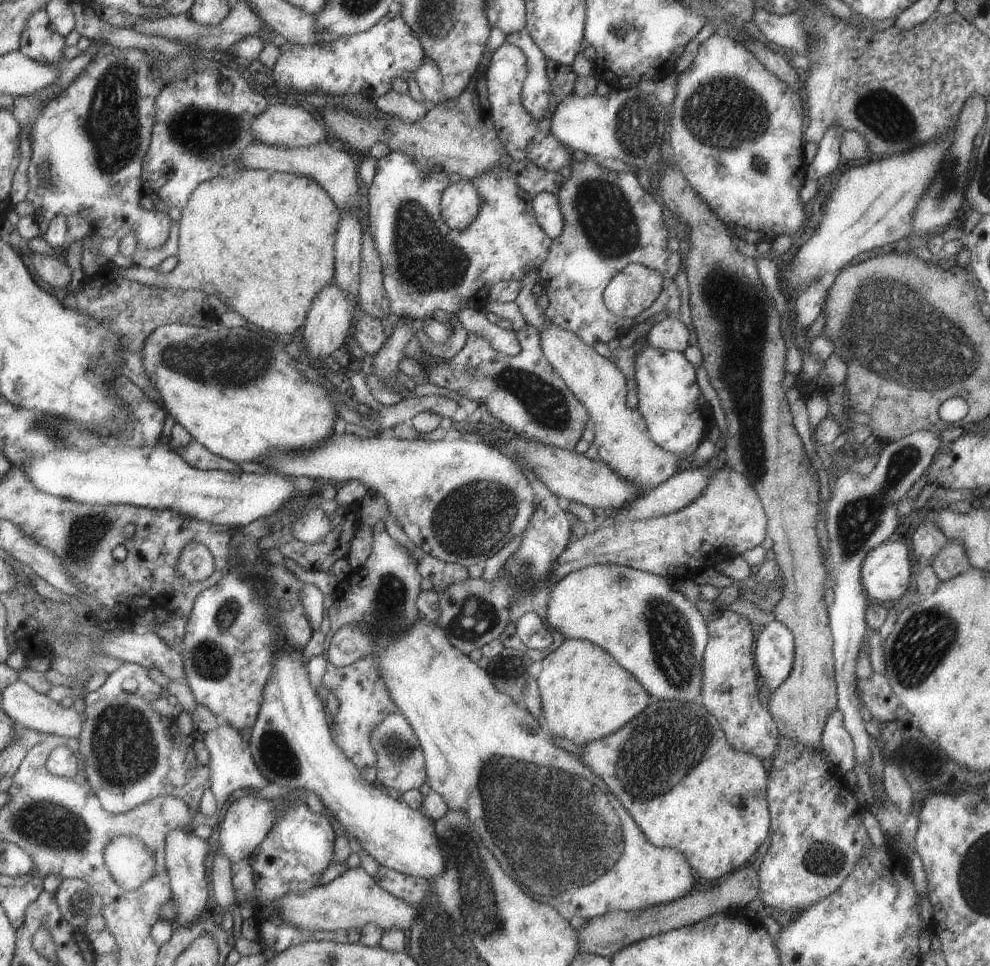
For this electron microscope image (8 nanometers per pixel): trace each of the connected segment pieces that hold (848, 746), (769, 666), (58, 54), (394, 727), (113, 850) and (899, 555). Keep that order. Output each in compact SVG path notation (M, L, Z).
M835 707L826 718L821 736L820 748L823 749L828 759L842 774L852 770L854 766L854 746L842 723L842 714Z
M777 620L768 622L760 629L754 646L755 670L760 682L772 691L791 672L794 638L791 631Z
M41 8L28 19L20 34L18 51L27 58L35 59L40 65L62 68L65 43L51 24L48 14Z
M398 710L375 723L368 737L376 756L376 779L380 786L405 792L409 789L417 790L426 781L423 751L408 720Z
M113 838L110 844L103 847L103 856L107 872L113 877L115 884L118 884L123 890L138 889L153 876L153 853L150 853L146 846L137 838Z
M896 537L867 551L861 561L859 573L867 598L881 604L903 596L913 570L909 555L909 548Z

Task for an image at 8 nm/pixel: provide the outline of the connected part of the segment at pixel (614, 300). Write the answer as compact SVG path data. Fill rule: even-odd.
M629 263L603 289L603 304L620 317L634 317L653 304L662 289L663 277L639 263Z

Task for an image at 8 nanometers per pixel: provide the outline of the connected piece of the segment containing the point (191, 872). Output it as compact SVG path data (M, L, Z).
M175 828L165 835L164 840L164 863L170 884L170 900L176 910L173 922L184 927L194 923L200 917L201 912L203 913L207 908L207 900L209 900L203 862L210 842L197 837L193 832L188 835L179 834L179 828Z

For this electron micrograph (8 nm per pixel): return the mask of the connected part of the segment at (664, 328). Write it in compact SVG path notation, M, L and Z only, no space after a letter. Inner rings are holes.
M666 316L652 324L647 333L649 345L666 351L679 351L688 345L689 332L677 316Z

